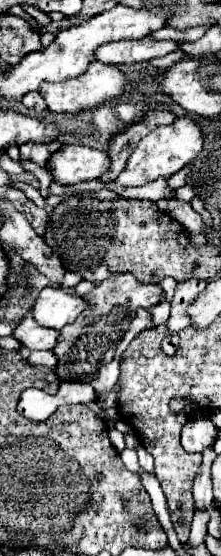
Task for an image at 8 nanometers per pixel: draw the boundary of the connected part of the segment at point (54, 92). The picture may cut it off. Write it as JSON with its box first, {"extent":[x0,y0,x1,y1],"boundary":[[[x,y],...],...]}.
{"extent":[40,62,130,114],"boundary":[[[92,62],[88,66],[88,70],[84,74],[80,74],[78,78],[70,78],[70,80],[56,82],[56,84],[46,82],[40,88],[40,94],[44,94],[44,100],[46,100],[50,112],[78,114],[82,110],[98,108],[100,104],[104,104],[104,102],[108,102],[112,98],[118,98],[126,90],[128,84],[130,84],[130,78],[124,72],[120,72],[120,68],[108,66],[108,64],[102,64],[102,62]]]}

